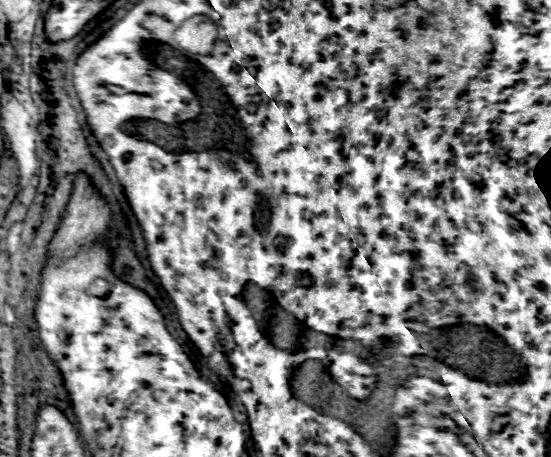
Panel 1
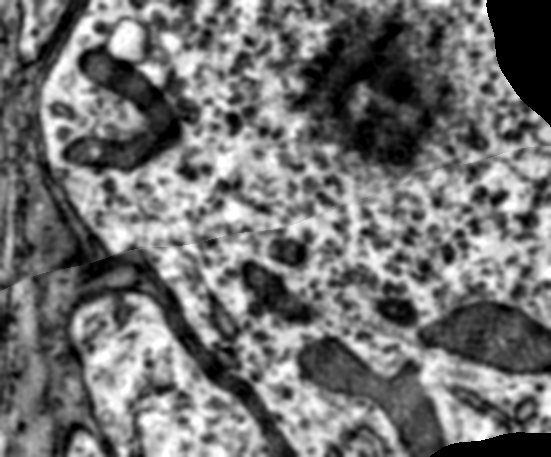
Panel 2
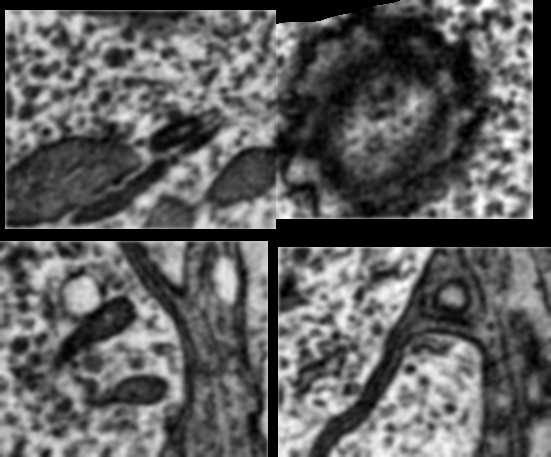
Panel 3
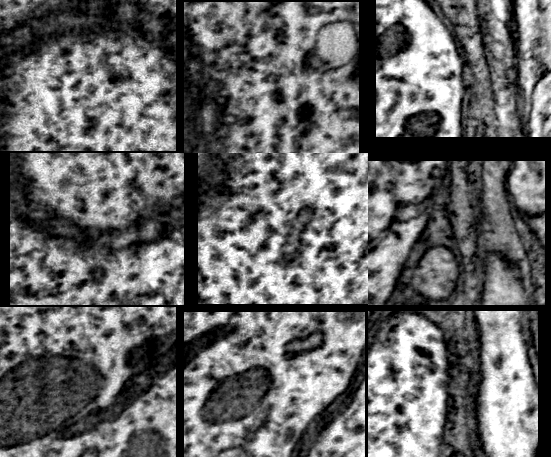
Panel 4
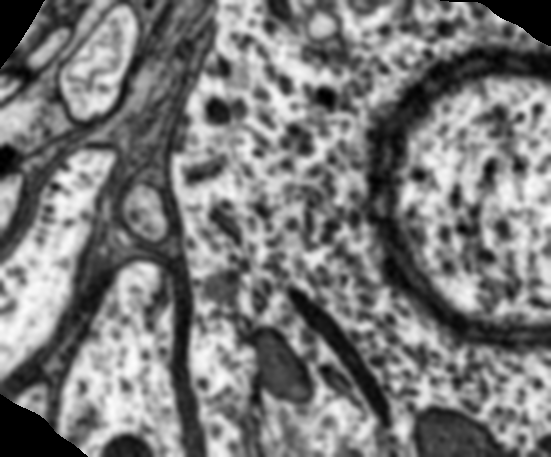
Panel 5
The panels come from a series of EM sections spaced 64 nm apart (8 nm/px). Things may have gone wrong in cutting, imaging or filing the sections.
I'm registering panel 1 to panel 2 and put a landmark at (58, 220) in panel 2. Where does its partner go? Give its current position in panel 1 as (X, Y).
(93, 191)

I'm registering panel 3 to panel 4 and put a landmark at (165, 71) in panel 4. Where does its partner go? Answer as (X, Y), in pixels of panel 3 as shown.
(450, 66)

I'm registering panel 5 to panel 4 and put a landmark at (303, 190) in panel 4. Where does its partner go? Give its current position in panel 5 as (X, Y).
(320, 176)

